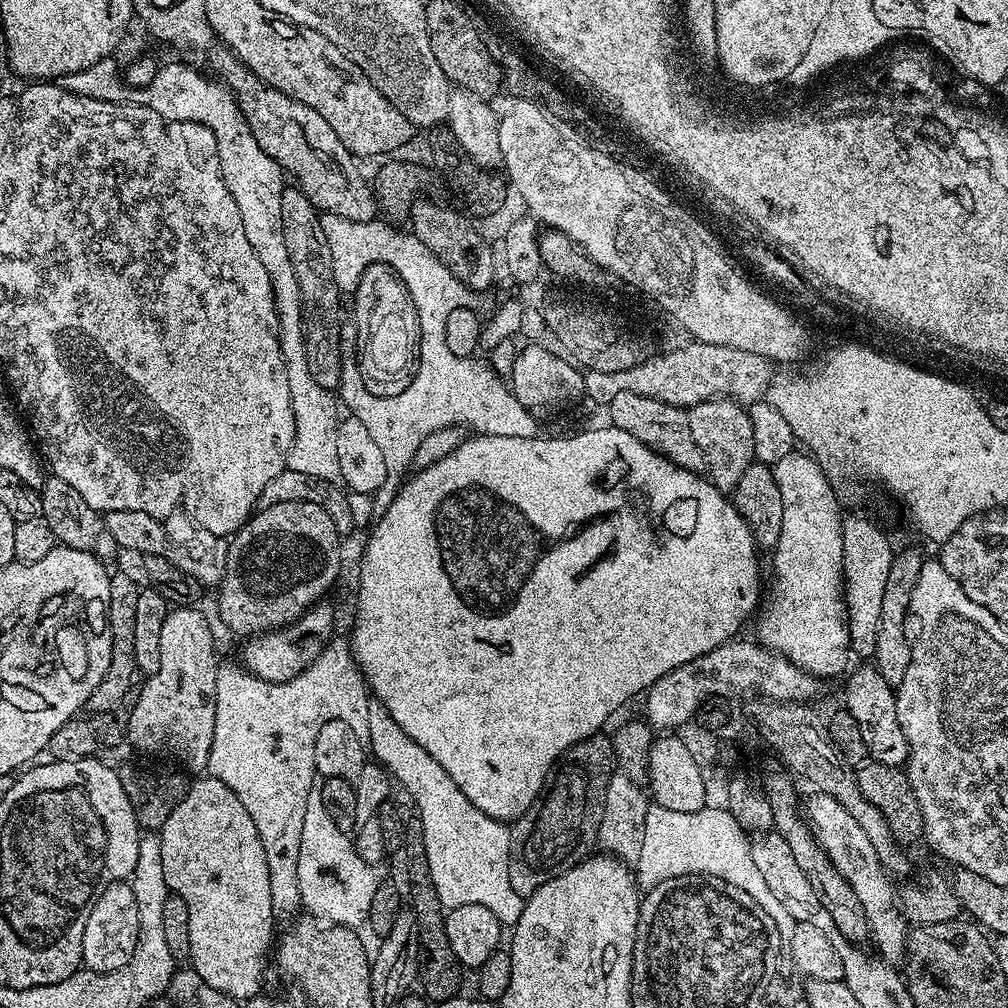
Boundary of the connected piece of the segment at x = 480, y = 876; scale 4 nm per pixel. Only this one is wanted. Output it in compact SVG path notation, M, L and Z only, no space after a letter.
M379 702L369 703L369 708L369 735L366 737L366 742L371 755L372 752L374 754L373 759L380 764L389 775L394 776L394 774L397 773L400 776L404 776L404 788L416 799L416 808L421 812L419 815L421 817L429 816L429 818L432 819L432 828L430 824L430 871L432 874L432 885L438 894L441 904L448 910L465 905L486 906L486 908L494 914L494 917L498 918L500 925L503 926L508 926L512 920L518 920L524 909L524 900L520 896L514 894L512 888L509 886L510 872L508 870L508 855L510 854L510 838L512 837L509 825L503 820L495 820L486 814L482 814L482 810L478 810L478 806L474 806L474 802L470 802L470 798L466 798L466 794L462 794L462 790L458 790L458 786L454 786L454 778L450 778L450 774L446 774L446 770L442 770L442 766L438 766L438 762L434 762L434 758L430 758L430 754L426 754L426 750L422 750L422 746L418 746L418 742L414 742L414 738L410 738L404 733L402 726L398 726L398 722L394 722L394 718L390 718L388 711L384 709Z

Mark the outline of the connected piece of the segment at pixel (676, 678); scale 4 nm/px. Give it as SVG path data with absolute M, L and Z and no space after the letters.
M730 639L722 646L710 650L710 654L702 654L678 666L670 670L670 674L662 674L662 678L658 678L658 682L654 682L654 686L650 686L643 697L643 719L656 730L680 730L676 728L682 727L687 720L691 721L698 706L702 706L702 702L711 696L732 698L730 696L747 697L755 694L765 700L803 704L812 702L819 694L821 677L794 666L794 662L764 647L755 639L740 639Z

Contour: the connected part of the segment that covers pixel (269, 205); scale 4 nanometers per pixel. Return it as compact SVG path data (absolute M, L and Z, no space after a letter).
M168 64L165 68L163 65L148 87L135 93L134 100L162 114L167 120L198 122L206 125L214 134L218 142L220 173L226 182L226 190L234 194L238 214L242 214L242 226L246 226L246 238L250 238L254 254L258 254L262 266L266 266L266 274L270 274L274 290L286 382L290 382L290 406L294 406L294 442L287 467L298 470L298 474L310 474L310 478L315 480L336 484L340 480L338 426L342 412L337 397L329 389L318 386L318 382L314 382L310 375L310 366L306 366L298 278L294 278L294 266L290 266L290 253L286 251L286 238L282 238L282 190L286 187L286 173L279 162L270 158L262 146L258 146L254 134L250 134L244 112L232 93L219 79L208 76L203 76L198 69L188 64Z

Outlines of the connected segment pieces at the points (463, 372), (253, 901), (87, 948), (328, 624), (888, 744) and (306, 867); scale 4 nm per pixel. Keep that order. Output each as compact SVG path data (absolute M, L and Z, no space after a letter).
M329 212L323 213L320 221L322 230L326 234L326 242L334 257L332 265L338 274L346 272L349 277L352 277L360 273L360 269L369 261L391 262L403 272L404 280L408 280L409 288L412 288L412 296L416 296L416 304L420 304L420 319L424 324L424 368L420 368L420 380L416 380L416 384L412 384L412 388L408 388L408 392L404 392L404 396L400 396L396 400L375 400L373 395L361 385L360 379L356 377L356 360L353 357L354 350L350 341L344 338L340 342L342 378L338 389L339 399L345 409L348 407L352 411L349 413L355 420L362 422L362 426L366 426L366 430L370 430L370 438L374 438L378 450L382 450L382 458L386 462L389 477L396 478L396 476L403 477L405 475L403 472L407 470L408 466L410 468L416 459L418 446L422 446L422 442L434 430L455 428L468 423L472 430L485 436L534 438L541 435L542 430L536 425L539 424L537 417L532 416L526 410L526 406L522 406L522 402L518 402L518 398L513 394L503 375L493 370L491 365L483 359L480 361L480 358L459 356L452 353L450 346L446 346L444 341L446 318L450 314L450 310L466 308L473 303L473 289L467 288L418 237L412 235L411 231L399 232L396 229L399 227L388 222L380 224L379 219L359 224Z
M205 775L203 778L193 779L189 783L187 794L178 802L178 806L174 806L173 812L166 818L165 824L158 829L158 835L162 846L162 874L166 874L168 891L171 895L180 896L182 902L186 902L186 910L190 910L190 950L188 951L190 967L208 985L214 986L214 990L222 990L222 994L235 1000L243 1002L261 995L260 983L264 980L264 955L267 952L269 955L274 944L274 932L272 936L274 921L270 906L270 870L266 870L266 850L262 850L262 838L258 838L258 826L254 826L254 818L250 818L250 810L246 810L246 806L242 806L242 802L238 802L238 794L234 794L234 790L230 790L230 786L218 782L213 776Z
M117 882L106 886L86 918L86 930L82 934L82 964L89 972L113 972L122 970L136 949L140 937L138 898L134 898L131 883Z
M328 602L314 604L303 616L298 617L293 624L287 624L284 629L261 632L259 636L245 639L243 667L263 680L275 684L286 682L317 660L324 647L328 645L328 641L332 639L334 635L332 627L337 627L337 624L336 609L332 604L328 605Z
M874 666L860 668L849 678L848 685L844 688L843 707L854 714L862 730L862 738L866 741L868 755L875 763L895 768L907 765L908 743L906 734L902 734L902 726L898 726L896 693Z
M319 790L312 791L306 802L306 815L302 817L302 842L298 842L298 890L303 911L328 926L359 929L368 919L370 898L376 889L371 874L364 871L368 870L356 852L355 843L350 842L349 833L340 832L338 826L334 826L330 814L326 814L322 806L322 794Z

